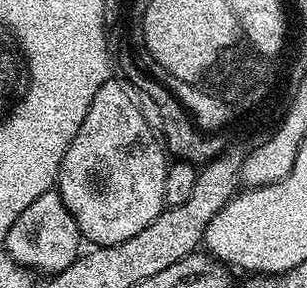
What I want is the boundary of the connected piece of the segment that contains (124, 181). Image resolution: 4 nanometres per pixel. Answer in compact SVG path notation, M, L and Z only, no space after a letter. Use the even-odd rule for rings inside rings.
M109 79L93 95L93 103L85 115L85 123L73 135L69 151L61 159L57 191L77 223L84 242L92 246L120 245L125 239L133 239L137 231L145 231L165 206L165 175L169 164L168 154L157 136L156 130L146 121L140 102L129 92L128 86L119 79Z

